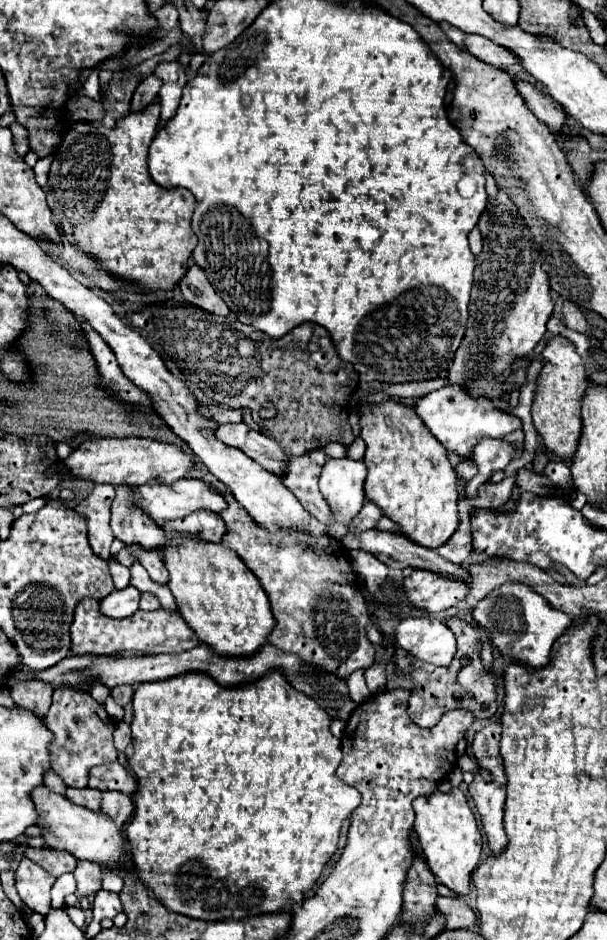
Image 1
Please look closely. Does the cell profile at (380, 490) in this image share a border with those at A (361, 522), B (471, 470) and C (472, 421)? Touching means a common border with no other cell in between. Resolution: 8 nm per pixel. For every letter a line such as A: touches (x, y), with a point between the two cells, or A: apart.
A: touches (376, 506)
B: touches (456, 472)
C: touches (429, 432)

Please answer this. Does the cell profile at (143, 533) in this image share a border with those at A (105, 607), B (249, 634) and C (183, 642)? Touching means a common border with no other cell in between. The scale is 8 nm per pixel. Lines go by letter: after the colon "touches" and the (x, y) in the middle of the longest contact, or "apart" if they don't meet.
A: apart
B: touches (175, 546)
C: apart

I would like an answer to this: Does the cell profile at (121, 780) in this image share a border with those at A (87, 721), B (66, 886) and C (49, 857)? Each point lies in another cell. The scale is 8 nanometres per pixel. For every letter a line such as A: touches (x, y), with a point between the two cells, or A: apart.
A: touches (95, 766)
B: apart
C: apart

